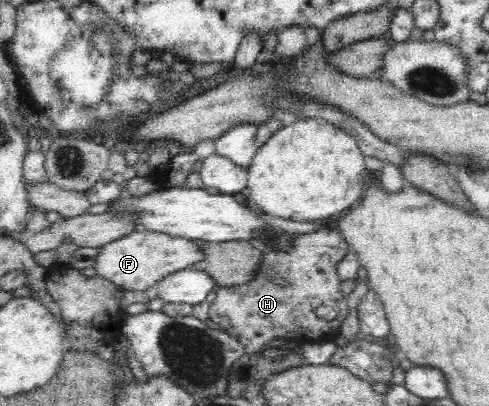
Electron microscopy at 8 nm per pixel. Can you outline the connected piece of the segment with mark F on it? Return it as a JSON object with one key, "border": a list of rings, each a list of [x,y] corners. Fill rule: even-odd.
{"border":[[[135,229],[115,241],[99,247],[99,253],[93,261],[93,268],[99,278],[110,281],[123,291],[151,291],[161,277],[167,277],[175,271],[187,269],[203,259],[203,252],[193,240],[173,237],[165,233],[137,231]]]}

